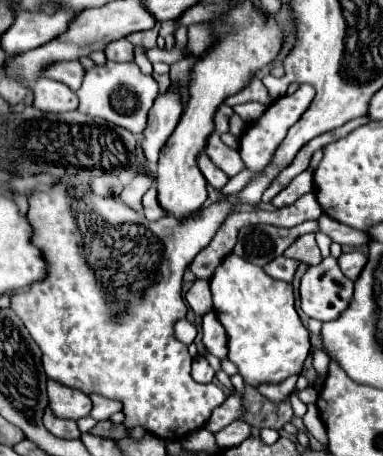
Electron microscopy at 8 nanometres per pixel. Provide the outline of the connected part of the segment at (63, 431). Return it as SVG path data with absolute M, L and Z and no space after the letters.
M46 409L44 413L44 425L46 429L54 435L54 437L62 437L62 439L80 439L80 429L76 425L76 421L66 421L66 419L58 419L50 413L50 409Z

